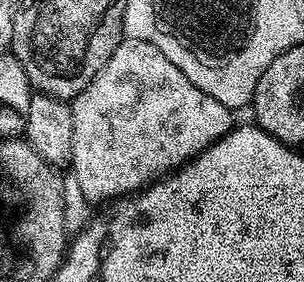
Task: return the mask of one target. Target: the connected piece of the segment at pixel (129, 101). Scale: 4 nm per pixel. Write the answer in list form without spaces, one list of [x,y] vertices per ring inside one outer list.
[[[124,37],[119,47],[113,52],[113,56],[109,56],[109,60],[101,68],[101,72],[97,72],[97,76],[93,76],[91,83],[80,94],[70,99],[69,105],[73,116],[73,152],[69,170],[70,173],[77,176],[77,184],[81,188],[81,192],[85,192],[87,201],[92,204],[125,198],[128,197],[129,192],[138,192],[143,187],[150,186],[152,182],[164,177],[168,172],[178,170],[180,166],[184,166],[186,162],[197,157],[201,151],[207,150],[217,139],[224,138],[233,128],[233,121],[231,122],[233,112],[228,106],[220,104],[218,100],[213,100],[213,96],[209,96],[209,92],[201,92],[201,88],[197,88],[197,84],[193,84],[193,80],[189,80],[189,76],[185,76],[185,72],[181,72],[181,68],[177,68],[177,64],[173,64],[173,60],[169,60],[169,56],[165,56],[165,52],[161,52],[161,48],[157,48],[145,40],[129,37]]]

